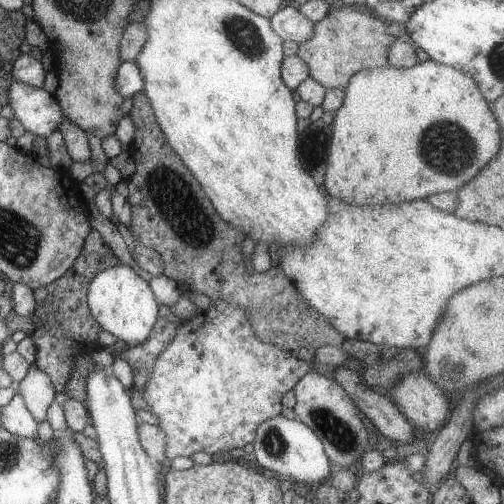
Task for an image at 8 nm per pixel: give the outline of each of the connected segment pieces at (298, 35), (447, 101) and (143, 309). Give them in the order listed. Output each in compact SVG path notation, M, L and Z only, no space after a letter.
M294 4L277 10L268 20L272 31L282 41L290 41L298 44L299 42L309 40L311 34L313 34L313 23L309 22L301 14Z
M418 61L415 66L410 68L392 68L391 66L367 68L355 72L343 90L343 103L339 109L333 113L332 136L328 151L328 162L325 168L325 190L329 196L343 200L347 204L355 206L375 206L383 202L405 202L405 200L427 199L433 194L439 192L451 192L461 188L465 182L469 182L491 158L493 152L497 154L499 150L499 126L490 110L490 104L487 103L480 94L475 82L469 74L463 74L449 66L435 63L434 61Z
M120 263L97 272L87 286L85 298L91 317L101 330L105 330L125 344L131 344L131 347L141 344L149 336L158 318L158 303L148 283L135 274L132 268Z

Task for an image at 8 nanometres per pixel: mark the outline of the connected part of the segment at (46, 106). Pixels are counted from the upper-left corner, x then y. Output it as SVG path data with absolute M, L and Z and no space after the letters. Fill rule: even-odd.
M14 80L7 86L7 104L25 131L45 138L61 122L61 110L53 95Z

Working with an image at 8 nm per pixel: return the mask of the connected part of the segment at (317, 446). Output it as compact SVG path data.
M281 414L263 420L253 436L253 451L257 465L265 470L270 470L279 478L289 479L298 485L308 488L309 492L318 484L325 483L332 465L325 456L321 442L317 436L303 422L295 418L289 420Z

